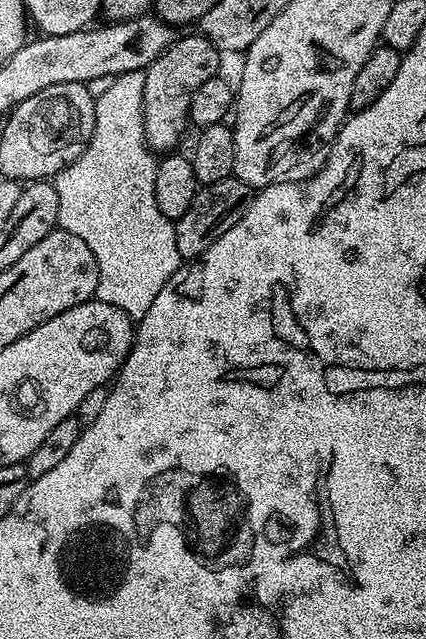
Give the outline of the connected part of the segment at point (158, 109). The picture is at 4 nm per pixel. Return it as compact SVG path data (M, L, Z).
M199 32L177 37L162 51L144 71L142 88L142 112L144 113L144 139L153 152L172 152L177 149L184 129L189 129L188 113L194 92L202 88L206 80L217 77L221 51Z

